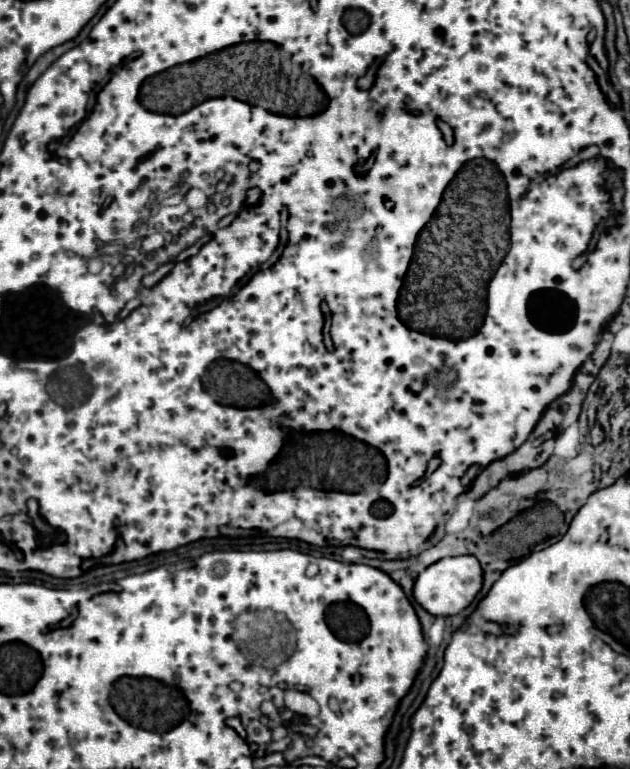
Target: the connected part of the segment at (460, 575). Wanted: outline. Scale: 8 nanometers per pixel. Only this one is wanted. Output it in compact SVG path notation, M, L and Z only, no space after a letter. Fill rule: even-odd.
M469 554L449 556L437 560L415 578L413 598L419 606L423 606L433 616L449 616L461 612L471 604L475 594L481 590L481 582L483 582L483 570L479 560L475 560L475 556Z

